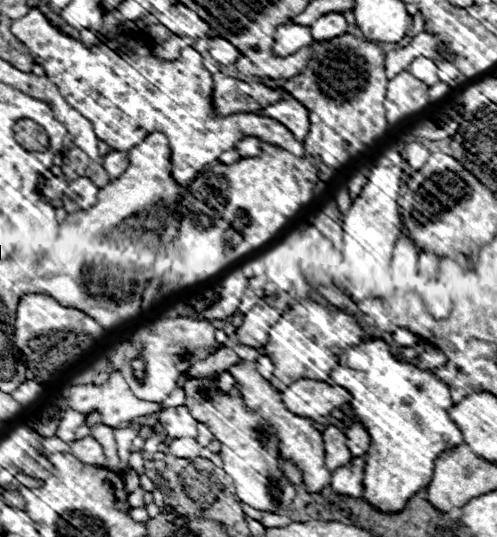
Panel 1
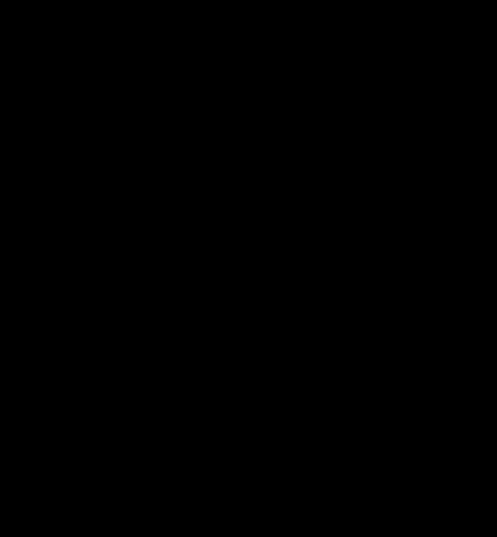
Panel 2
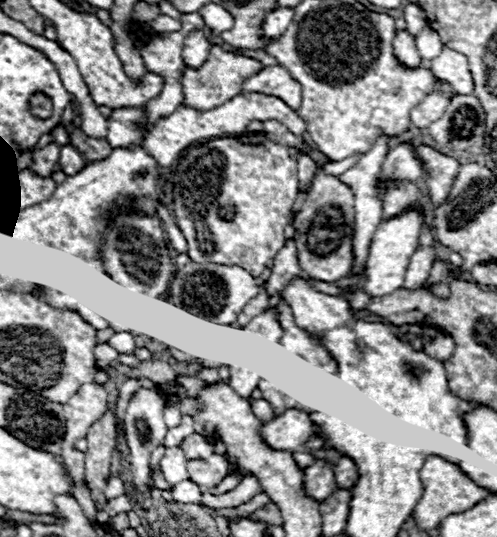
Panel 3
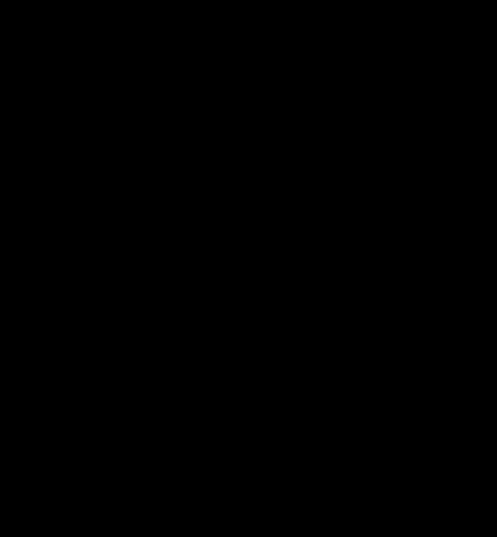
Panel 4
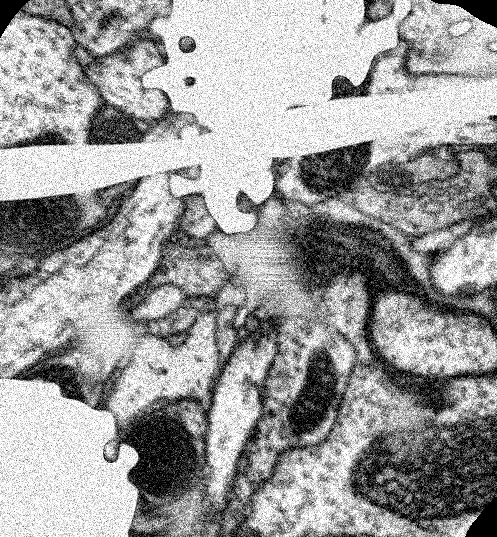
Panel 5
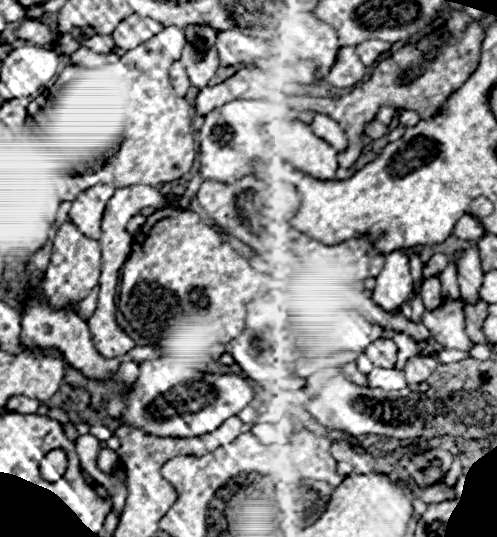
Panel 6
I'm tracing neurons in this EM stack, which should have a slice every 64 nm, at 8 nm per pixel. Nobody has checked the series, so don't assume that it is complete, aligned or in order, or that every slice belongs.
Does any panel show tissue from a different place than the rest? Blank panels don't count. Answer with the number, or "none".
5

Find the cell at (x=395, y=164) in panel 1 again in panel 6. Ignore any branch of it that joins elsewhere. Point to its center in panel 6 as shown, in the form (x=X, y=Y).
(x=318, y=159)

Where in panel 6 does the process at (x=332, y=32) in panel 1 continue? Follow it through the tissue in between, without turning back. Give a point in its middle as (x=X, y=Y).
(x=14, y=113)

